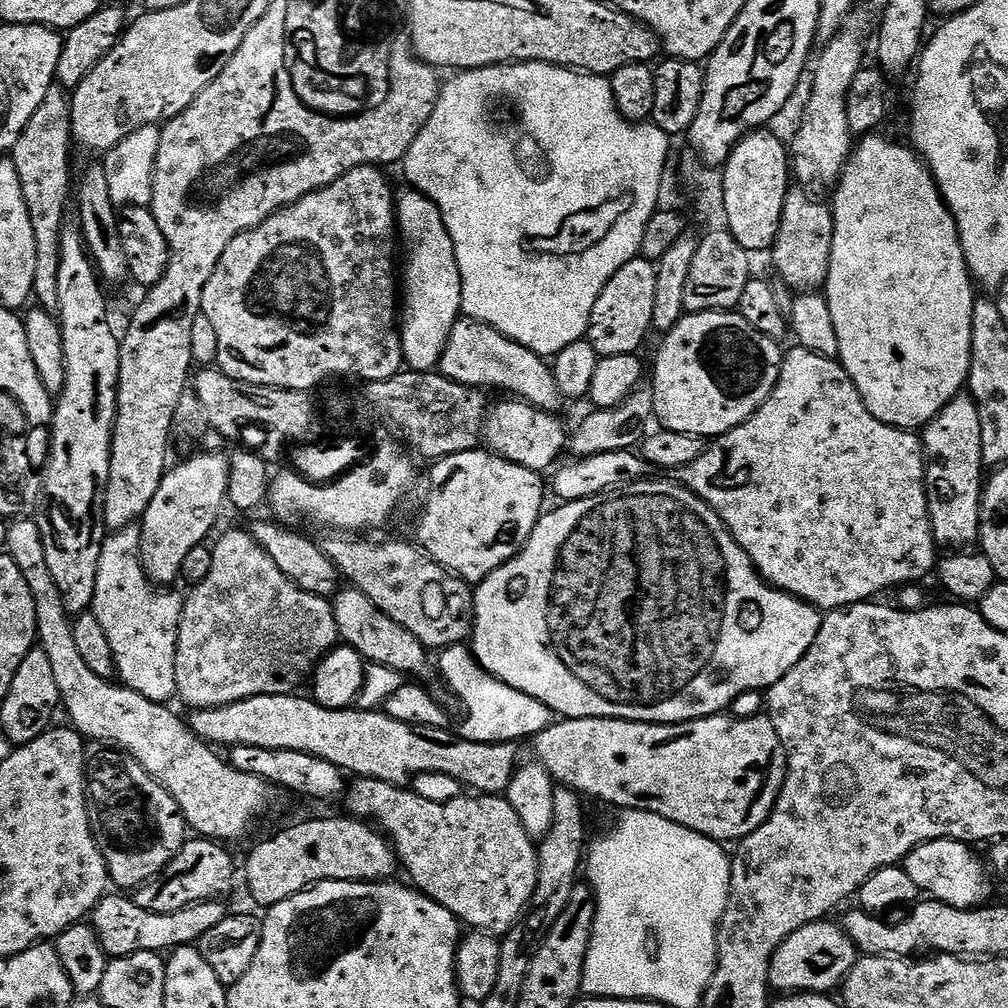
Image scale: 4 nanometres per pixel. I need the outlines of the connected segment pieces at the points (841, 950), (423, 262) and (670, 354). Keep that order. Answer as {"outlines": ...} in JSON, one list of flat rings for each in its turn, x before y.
{"outlines":[[[831,919,816,920,813,924,802,926,802,930,794,930,778,950,774,950,774,958,770,962,769,985,777,988,777,993,823,992,832,994,841,987,848,971,856,965,858,949,848,937,839,923,831,924]],[[415,190,399,193,396,196,396,223,402,248,408,251,408,257,402,260,402,315,399,317,400,341,404,351,405,365,414,372,430,372,440,367,440,359,446,350,450,330,454,322,461,319,462,274,458,270,458,258,454,242,446,230,444,215,438,206,426,194]],[[739,311,693,312,686,314,678,322,678,326,671,328,661,340,664,341,661,342,660,349,656,352,656,365,652,368,652,381,650,381,650,387,654,394,654,406,656,407,655,419,658,424,660,420,659,427,661,429,677,432,678,434,694,434,701,438,722,437,730,430,737,428,744,420,751,418,758,410,758,406,762,406,762,402,766,402,766,398,774,390,774,386,778,382,782,359,781,345,777,341,766,338,766,334,758,334,758,330,754,330,754,326,750,326,750,322,746,322,746,318,742,318]]]}

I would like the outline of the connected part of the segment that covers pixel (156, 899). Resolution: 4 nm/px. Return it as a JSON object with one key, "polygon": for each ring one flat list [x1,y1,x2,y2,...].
{"polygon":[[207,838,185,839,182,850,178,850,176,857,162,871,135,889,136,904,142,906,142,910,150,910,154,914,170,914,174,910,182,910,186,906,203,900,218,900,227,897,226,894,231,890,232,883,238,880,238,864,232,861,231,854,224,848,227,847,223,843]]}

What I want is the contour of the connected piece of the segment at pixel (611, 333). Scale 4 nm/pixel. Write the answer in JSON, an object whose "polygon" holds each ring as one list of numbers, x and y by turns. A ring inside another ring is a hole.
{"polygon":[[637,258,626,262,610,282,598,294,598,302,594,302,594,314,590,314,590,326,587,339,590,346,602,356,614,354,637,355,644,344,644,339,652,332,654,318,654,297,658,286,658,274,653,261]]}

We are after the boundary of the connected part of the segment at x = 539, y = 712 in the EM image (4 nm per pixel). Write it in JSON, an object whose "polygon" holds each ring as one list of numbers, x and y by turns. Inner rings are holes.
{"polygon":[[467,643,439,649,438,656,441,678,468,711,464,725,458,728,463,740,479,744,516,744,520,740,531,741,553,724,554,714,546,702,538,702,538,698,530,698,530,694,522,694,522,690,514,690,514,686,506,686,506,682,494,678,494,674,477,662]]}

